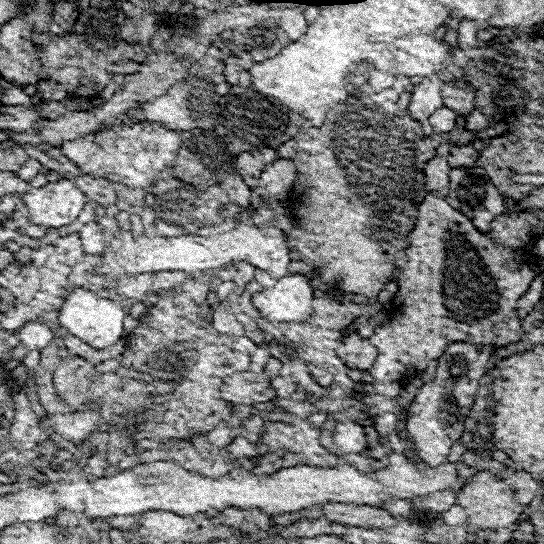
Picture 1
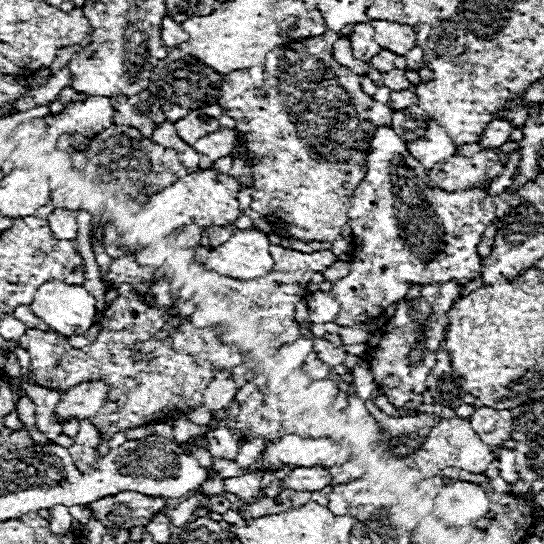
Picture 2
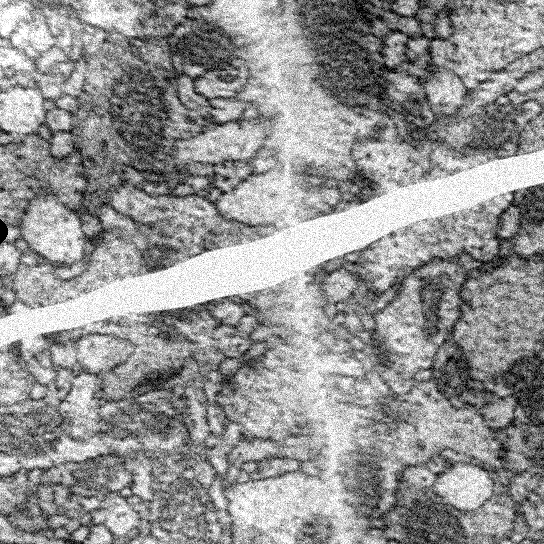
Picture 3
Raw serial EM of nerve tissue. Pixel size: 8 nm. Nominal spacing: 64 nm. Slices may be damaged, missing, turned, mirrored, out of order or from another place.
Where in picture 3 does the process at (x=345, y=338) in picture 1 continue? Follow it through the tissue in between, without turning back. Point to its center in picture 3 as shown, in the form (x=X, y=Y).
(x=341, y=286)

